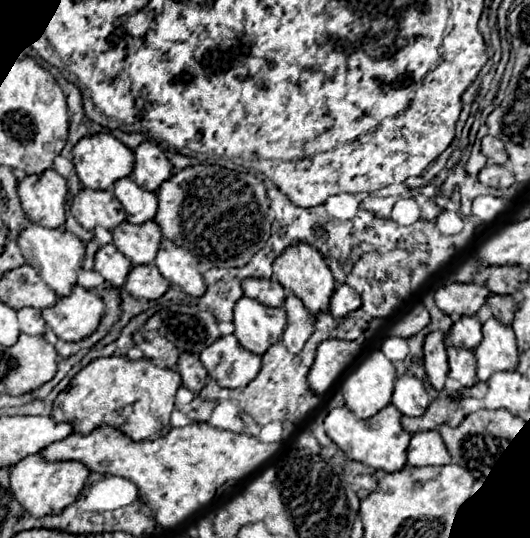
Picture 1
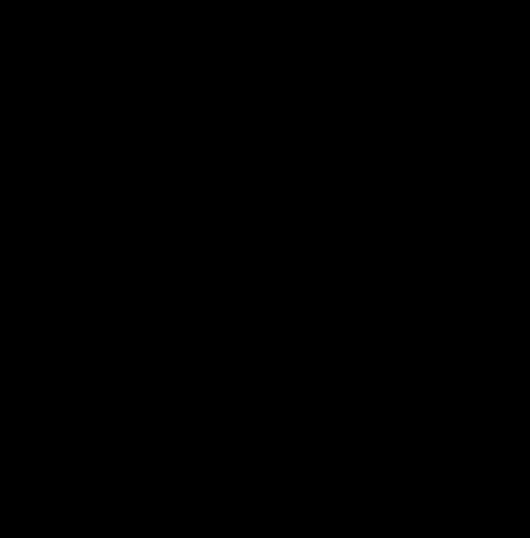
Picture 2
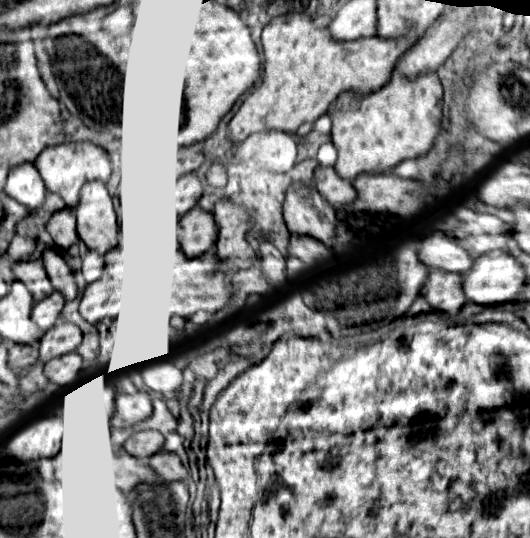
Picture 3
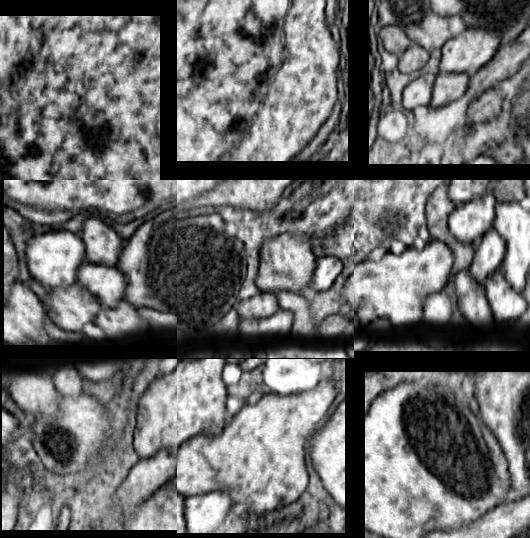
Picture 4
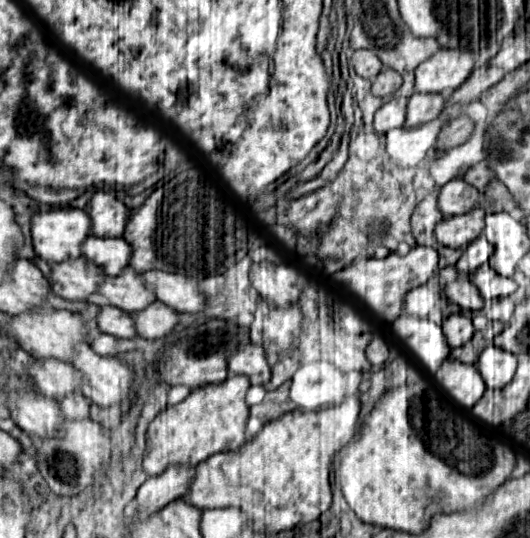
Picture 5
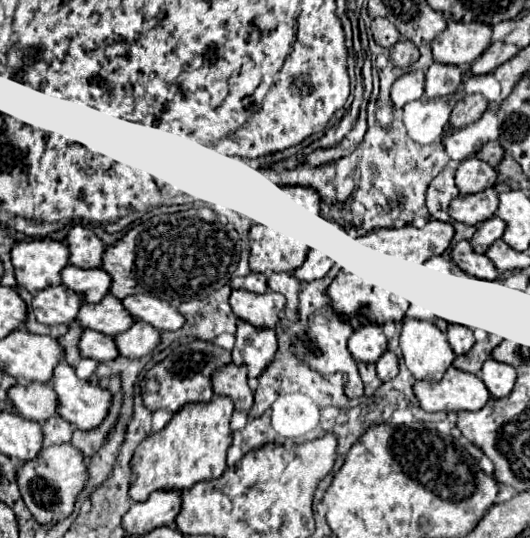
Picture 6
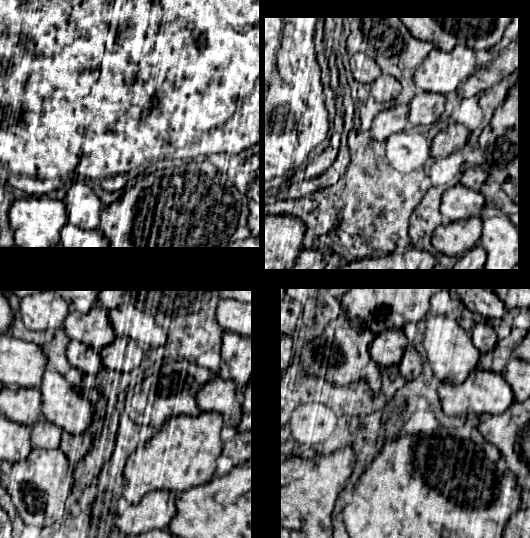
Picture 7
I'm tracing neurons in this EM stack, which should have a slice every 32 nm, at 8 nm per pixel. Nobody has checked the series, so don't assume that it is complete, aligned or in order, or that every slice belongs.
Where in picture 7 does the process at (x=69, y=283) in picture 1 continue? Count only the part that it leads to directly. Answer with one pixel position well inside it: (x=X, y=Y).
(x=18, y=364)

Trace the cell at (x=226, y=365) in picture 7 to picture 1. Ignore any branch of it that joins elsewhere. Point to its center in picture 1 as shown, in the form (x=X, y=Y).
(x=229, y=365)

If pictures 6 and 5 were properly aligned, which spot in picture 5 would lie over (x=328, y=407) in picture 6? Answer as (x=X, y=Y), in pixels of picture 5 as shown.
(x=351, y=373)

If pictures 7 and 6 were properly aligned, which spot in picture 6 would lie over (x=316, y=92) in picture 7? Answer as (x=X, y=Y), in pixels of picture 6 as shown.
(x=337, y=55)

